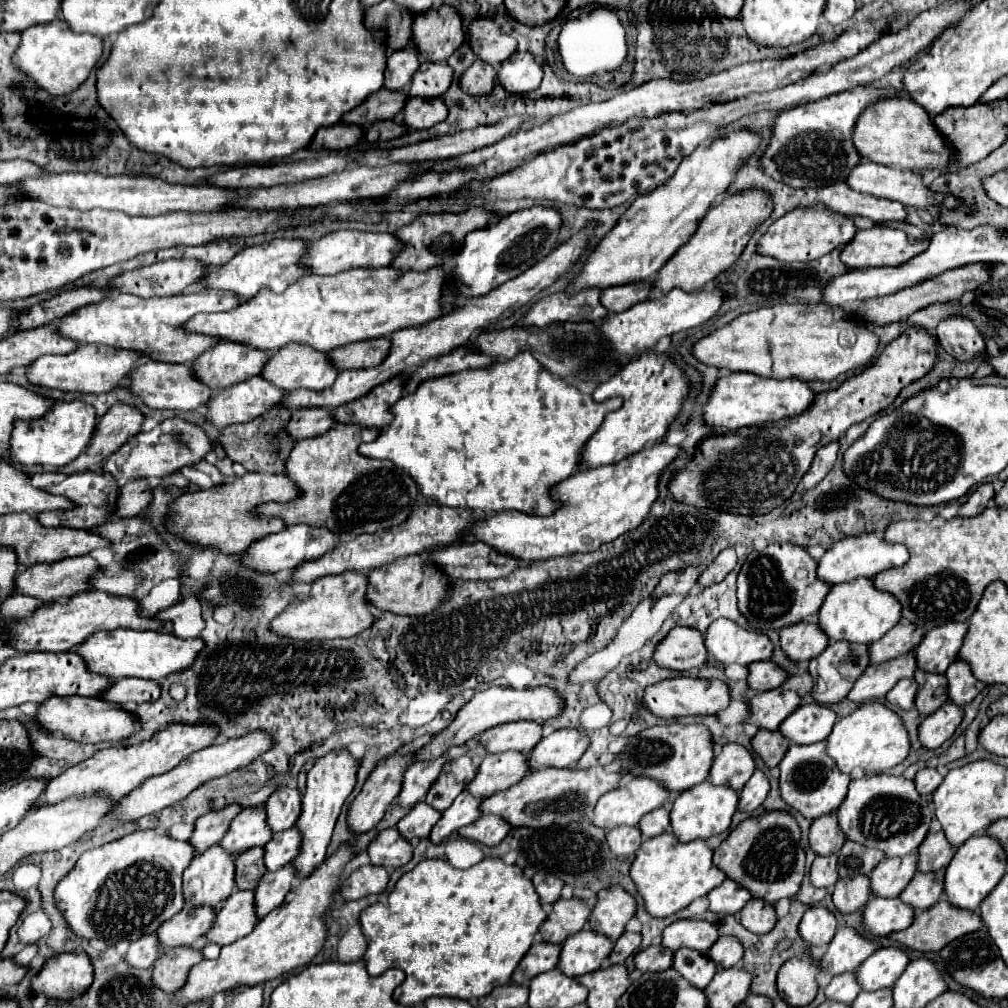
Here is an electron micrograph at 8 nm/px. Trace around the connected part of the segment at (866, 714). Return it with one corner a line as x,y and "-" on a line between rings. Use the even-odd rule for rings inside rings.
877,701
859,705
853,713
849,713
841,721
837,721
831,735
827,737
827,753
837,761
837,767
843,773
851,773
855,767
861,767
865,773
885,773
887,769
903,763
909,755
909,749
911,749
911,741
909,741
909,733
905,729
901,717
893,709
889,709
887,705
877,703

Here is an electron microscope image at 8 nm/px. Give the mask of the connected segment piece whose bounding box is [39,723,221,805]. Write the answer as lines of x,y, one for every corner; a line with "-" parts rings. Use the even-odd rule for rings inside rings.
167,723
163,731
157,731
151,739
141,741
137,745
119,745
97,751
87,761
67,769
59,777
55,777
49,787
47,795
39,801
41,805
57,803
63,799
69,799
71,795
85,795
87,791
103,791
103,795
111,795
113,799
121,799
135,787
143,785
145,779
163,775
177,767
183,759
187,759
191,753
201,751
209,745
215,745
221,737
221,729
215,723

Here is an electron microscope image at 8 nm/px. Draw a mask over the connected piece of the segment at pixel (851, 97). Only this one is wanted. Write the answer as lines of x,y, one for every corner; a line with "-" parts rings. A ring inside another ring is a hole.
853,87
843,93
829,95
817,103
813,103
813,113
809,105
797,105
793,109
783,111
773,123
771,143
761,155
759,167
765,175
781,181
793,189
815,189
827,183
845,181
847,171
861,161
861,155
855,151
851,143
851,125
859,117
859,111
873,103
875,99
895,97
893,89
875,89
875,87

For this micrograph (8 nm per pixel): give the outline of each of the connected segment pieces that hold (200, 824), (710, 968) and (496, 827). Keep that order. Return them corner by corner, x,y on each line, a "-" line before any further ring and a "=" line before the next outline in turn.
233,803
233,805
227,805
219,811
209,811
207,815
199,817
195,821
195,831
193,831
193,837
189,839
191,845
195,845
197,853
203,853
207,847
219,843
223,839
223,835
227,833
229,829
229,823
235,819
235,815
241,813
241,805
=
687,947
675,951
673,967
699,989
705,989
707,983
717,973
715,961
711,961
707,955
699,953
695,949
687,949
=
483,815
473,825
461,827
459,835
469,839
469,841
493,847
493,845
499,845
503,841
503,837
509,833
509,829
511,829
511,825
503,817
499,817
499,815

